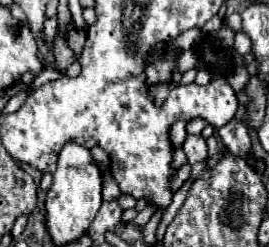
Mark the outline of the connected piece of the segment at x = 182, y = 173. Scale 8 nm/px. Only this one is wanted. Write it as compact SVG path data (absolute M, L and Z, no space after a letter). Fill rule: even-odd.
M187 162L187 164L183 164L183 166L177 170L177 174L175 174L175 178L173 178L171 188L173 188L173 190L181 188L181 184L183 184L183 182L185 182L189 176L191 176L191 164Z

